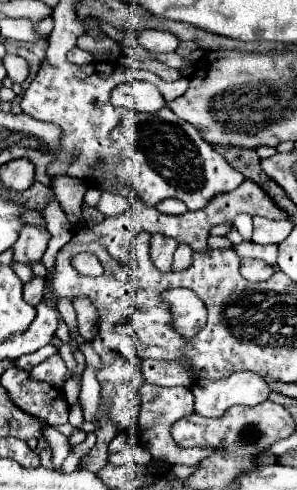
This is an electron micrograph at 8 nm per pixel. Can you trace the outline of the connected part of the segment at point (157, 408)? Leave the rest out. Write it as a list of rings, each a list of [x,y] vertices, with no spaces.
[[[143,383],[140,387],[141,409],[138,421],[132,426],[128,432],[130,436],[137,435],[141,440],[140,444],[153,455],[153,459],[159,461],[167,461],[171,465],[181,463],[181,465],[197,465],[199,461],[203,461],[205,457],[219,453],[219,449],[211,449],[211,447],[181,447],[175,443],[175,439],[171,437],[171,427],[175,421],[187,417],[193,413],[193,395],[189,387],[159,387],[159,385],[151,385],[151,383]]]

